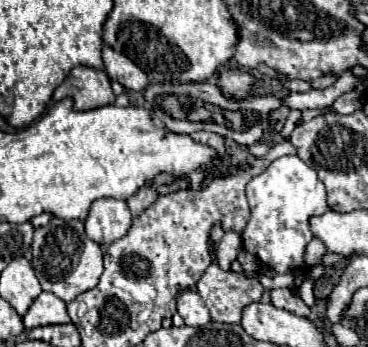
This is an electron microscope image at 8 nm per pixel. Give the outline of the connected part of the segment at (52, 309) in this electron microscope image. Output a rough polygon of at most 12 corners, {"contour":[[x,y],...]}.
{"contour":[[43,291],[23,315],[25,329],[69,323],[67,305]]}

